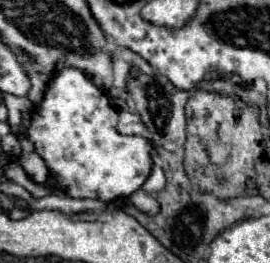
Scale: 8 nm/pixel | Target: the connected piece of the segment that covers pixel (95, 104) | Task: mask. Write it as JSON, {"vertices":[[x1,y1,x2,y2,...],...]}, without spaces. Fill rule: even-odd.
{"vertices":[[65,67,61,69,47,93,41,105,33,109,31,115,31,125,27,129,27,137,35,145,35,153,45,161,49,169,49,177,45,181,45,187,51,189,61,189,67,197,75,199,101,199,101,201,113,201,121,197,129,197,133,191,137,191,145,179,149,177,151,171,151,143,145,137,123,137,115,131,117,125,117,111,111,107,111,101,105,91,97,89,91,79,81,73,79,69]]}

